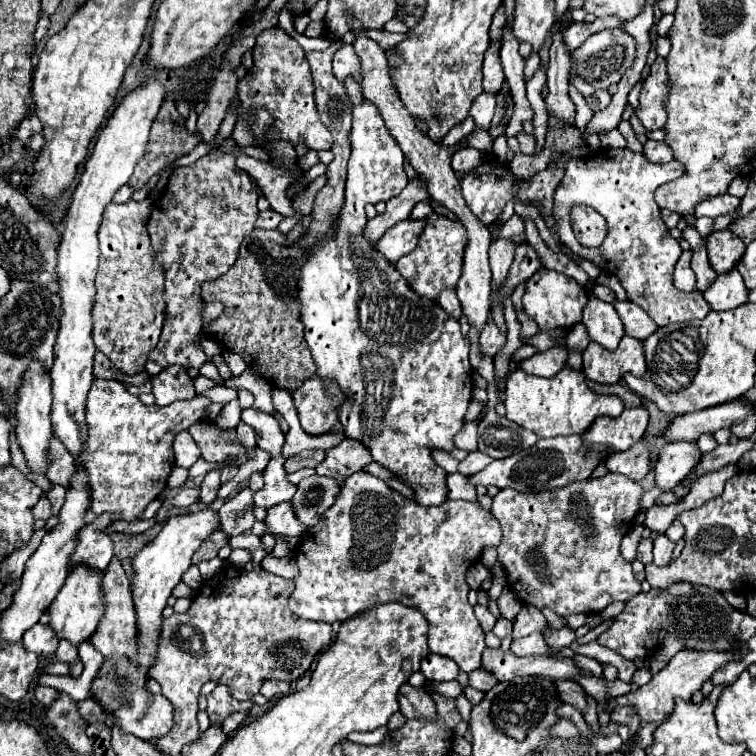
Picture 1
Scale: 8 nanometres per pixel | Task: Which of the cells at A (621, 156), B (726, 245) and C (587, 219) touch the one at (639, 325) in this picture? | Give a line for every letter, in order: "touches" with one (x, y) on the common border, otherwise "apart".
A: touches (644, 310)
B: apart
C: apart

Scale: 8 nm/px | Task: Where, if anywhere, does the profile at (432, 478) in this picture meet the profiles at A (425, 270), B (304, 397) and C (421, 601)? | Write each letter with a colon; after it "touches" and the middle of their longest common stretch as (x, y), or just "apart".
A: touches (411, 287)
B: touches (341, 389)
C: touches (429, 505)

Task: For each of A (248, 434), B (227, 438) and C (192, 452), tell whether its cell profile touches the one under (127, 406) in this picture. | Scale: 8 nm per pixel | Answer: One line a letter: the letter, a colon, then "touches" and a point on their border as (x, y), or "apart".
A: apart
B: touches (193, 424)
C: touches (172, 444)

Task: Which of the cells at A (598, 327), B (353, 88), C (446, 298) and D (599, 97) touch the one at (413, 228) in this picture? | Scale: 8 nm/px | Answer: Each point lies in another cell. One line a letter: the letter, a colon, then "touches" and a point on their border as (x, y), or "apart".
A: apart
B: apart
C: apart
D: apart

